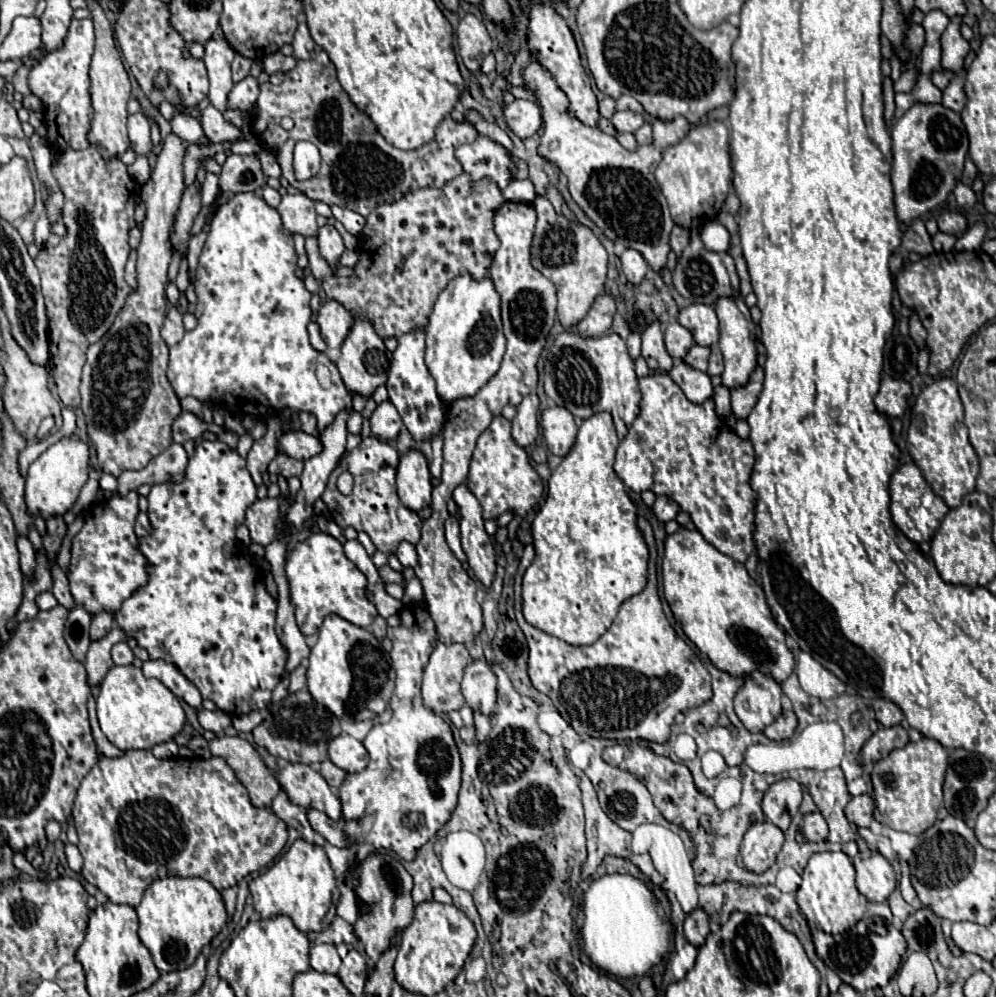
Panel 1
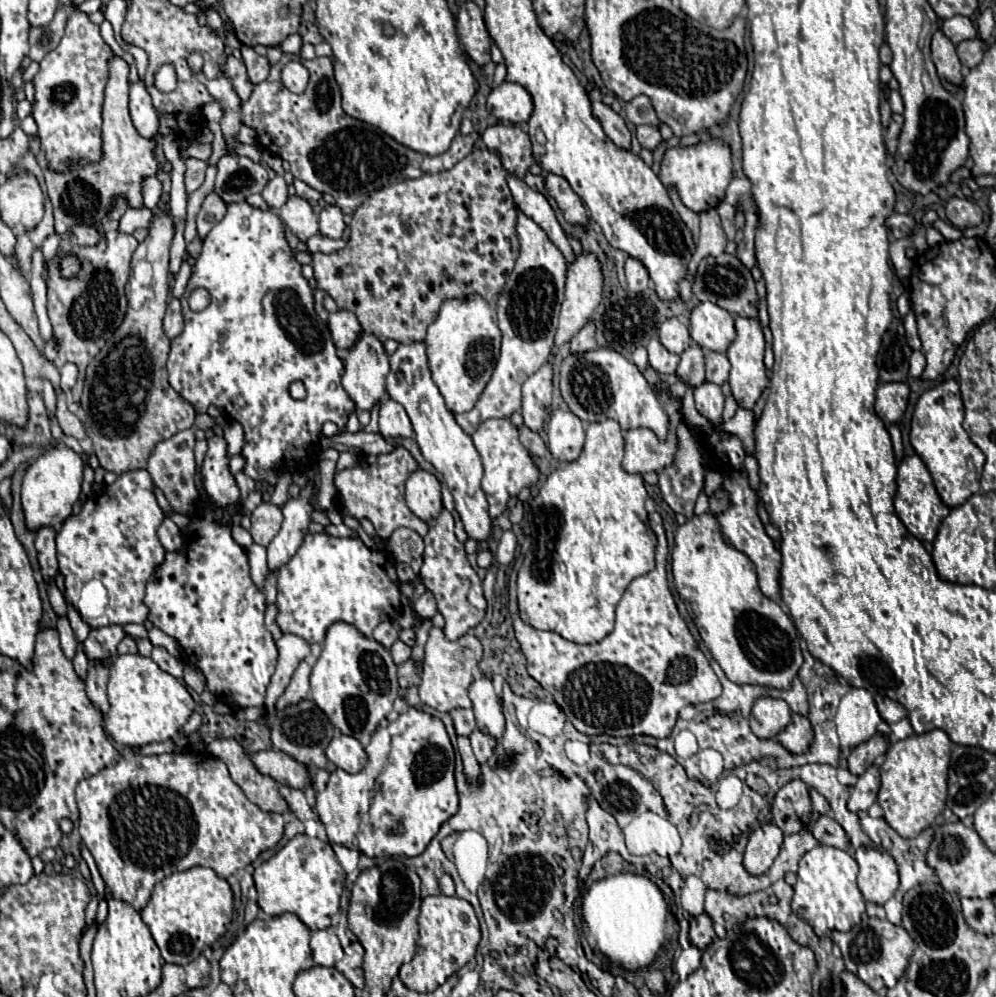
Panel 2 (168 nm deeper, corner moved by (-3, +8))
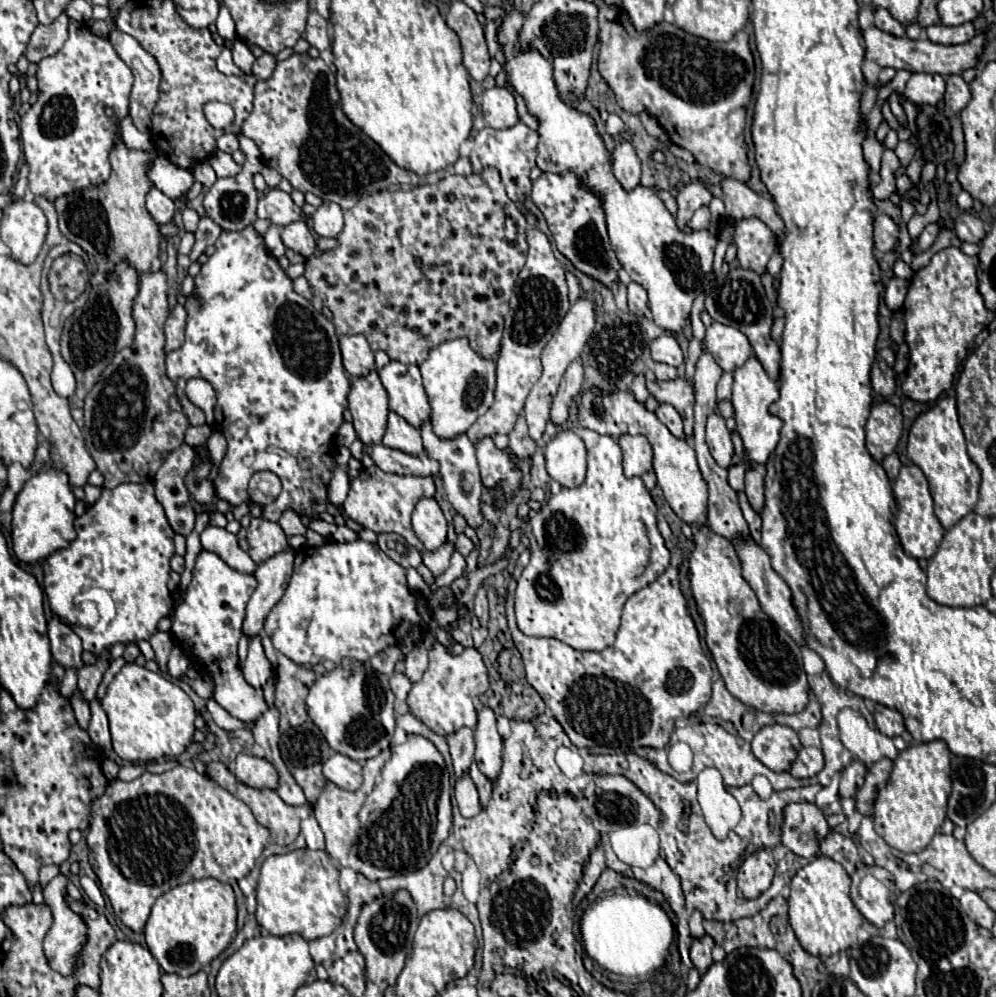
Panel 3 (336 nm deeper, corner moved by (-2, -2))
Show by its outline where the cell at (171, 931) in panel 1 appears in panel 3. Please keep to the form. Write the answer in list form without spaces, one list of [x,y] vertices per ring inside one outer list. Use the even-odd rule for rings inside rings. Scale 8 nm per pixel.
[[[214,878],[192,880],[162,894],[152,906],[144,926],[148,950],[164,972],[192,976],[208,966],[230,942],[236,932],[234,890]]]

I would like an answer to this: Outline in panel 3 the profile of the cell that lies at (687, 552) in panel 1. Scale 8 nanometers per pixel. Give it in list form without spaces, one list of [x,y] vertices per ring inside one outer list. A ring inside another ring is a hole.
[[[700,526],[694,532],[694,550],[688,556],[688,580],[706,628],[706,646],[732,696],[762,712],[802,712],[808,704],[808,682],[800,646],[758,604],[756,594],[742,578],[740,560],[730,540]]]

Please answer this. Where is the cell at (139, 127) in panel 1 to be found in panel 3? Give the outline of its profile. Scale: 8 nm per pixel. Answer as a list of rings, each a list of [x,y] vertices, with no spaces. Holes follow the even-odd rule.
[[[112,30],[108,36],[112,48],[116,54],[130,66],[134,74],[134,86],[130,94],[130,112],[134,126],[150,134],[152,130],[152,108],[158,100],[158,82],[160,82],[160,70],[156,66],[156,60],[134,40],[130,34],[124,34],[120,30]]]

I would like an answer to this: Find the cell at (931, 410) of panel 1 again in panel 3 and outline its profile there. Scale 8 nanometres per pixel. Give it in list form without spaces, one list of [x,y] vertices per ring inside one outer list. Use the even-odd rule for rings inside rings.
[[[946,396],[938,400],[930,410],[926,410],[914,420],[908,434],[908,458],[928,478],[934,498],[934,510],[944,528],[952,528],[960,518],[974,510],[978,500],[980,470],[966,452],[966,440],[958,424],[958,410],[954,398]]]

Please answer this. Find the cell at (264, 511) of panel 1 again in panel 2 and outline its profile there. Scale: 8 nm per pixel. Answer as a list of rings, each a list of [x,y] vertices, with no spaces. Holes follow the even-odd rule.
[[[261,502],[255,508],[255,512],[251,514],[251,522],[253,522],[253,526],[249,532],[251,532],[253,540],[261,546],[267,546],[275,538],[275,534],[279,532],[281,522],[283,522],[283,514],[275,504]]]

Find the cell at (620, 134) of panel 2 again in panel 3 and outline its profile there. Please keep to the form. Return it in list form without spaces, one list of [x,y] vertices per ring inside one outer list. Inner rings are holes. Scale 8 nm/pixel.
[[[622,140],[614,148],[612,160],[614,160],[614,176],[620,180],[620,184],[626,190],[632,190],[634,186],[638,186],[638,182],[640,182],[640,160],[638,160],[636,150],[632,148],[632,144],[628,140]]]

